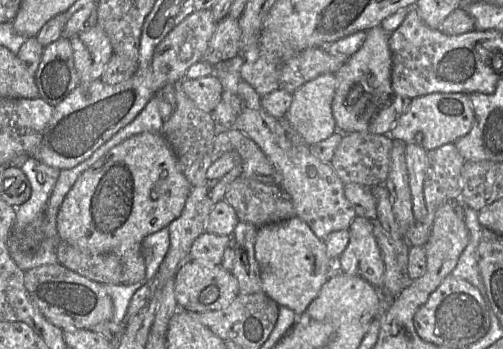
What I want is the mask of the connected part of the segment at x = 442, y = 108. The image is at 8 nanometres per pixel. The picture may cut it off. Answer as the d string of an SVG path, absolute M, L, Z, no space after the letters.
M435 92L411 99L409 108L397 117L389 136L404 144L419 144L429 151L448 143L454 143L467 135L474 122L475 113L469 95Z

